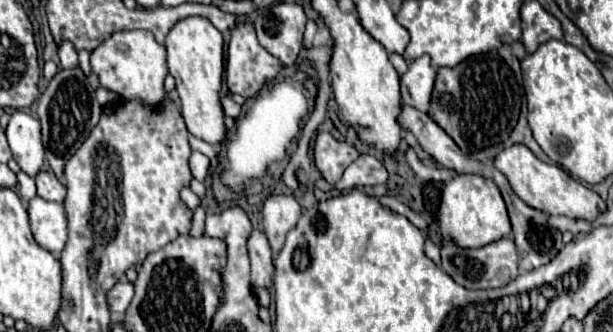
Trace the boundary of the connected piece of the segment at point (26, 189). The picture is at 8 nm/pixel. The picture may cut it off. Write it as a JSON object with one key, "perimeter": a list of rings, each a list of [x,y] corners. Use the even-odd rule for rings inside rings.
{"perimeter":[[[23,171],[17,173],[17,179],[19,179],[19,195],[21,195],[23,203],[27,205],[27,203],[35,197],[35,193],[37,193],[37,189],[35,189],[35,179],[29,177],[29,175],[23,173]]]}

